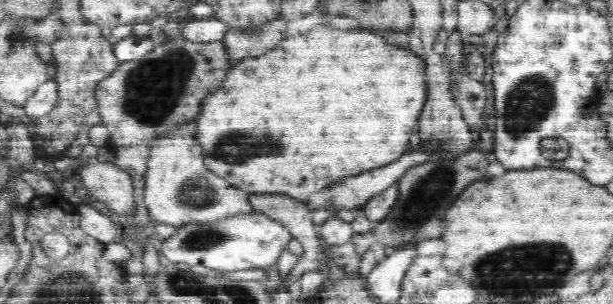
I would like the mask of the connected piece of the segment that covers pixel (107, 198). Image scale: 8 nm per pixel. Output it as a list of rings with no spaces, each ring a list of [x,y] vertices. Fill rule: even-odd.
[[[90,161],[80,166],[77,172],[81,175],[86,187],[86,194],[82,201],[88,203],[91,198],[104,203],[115,215],[131,214],[135,210],[136,200],[134,199],[134,182],[132,175],[115,163]]]

